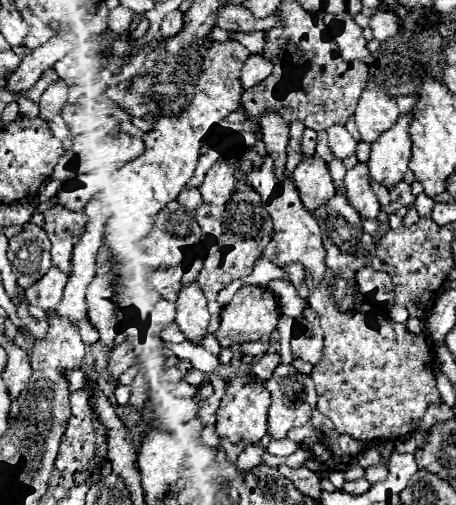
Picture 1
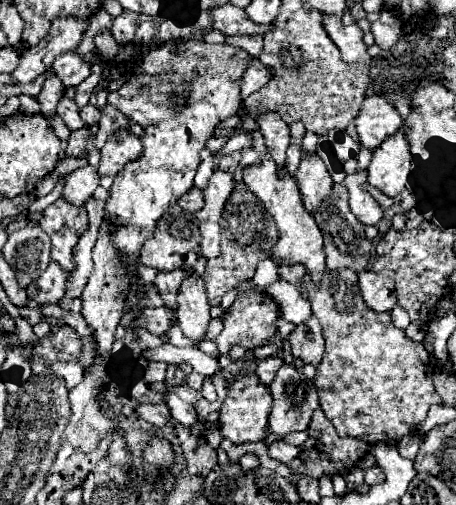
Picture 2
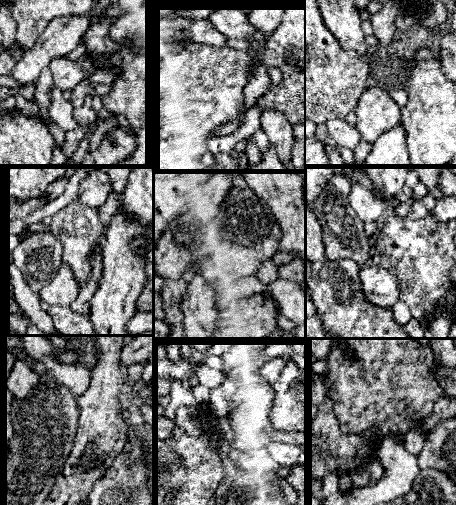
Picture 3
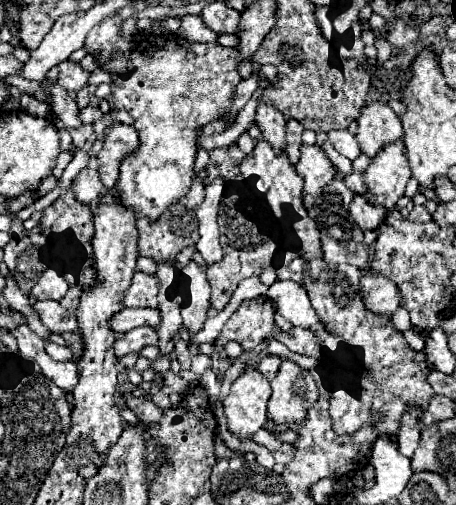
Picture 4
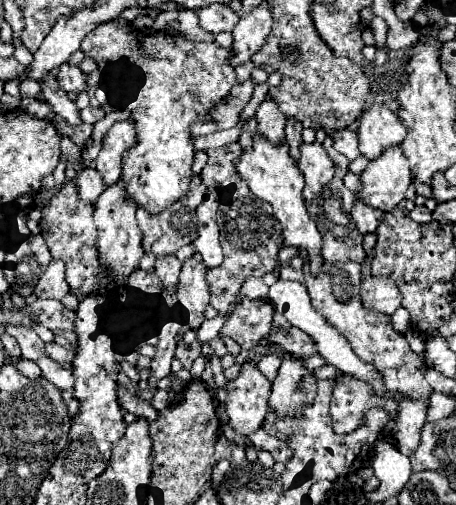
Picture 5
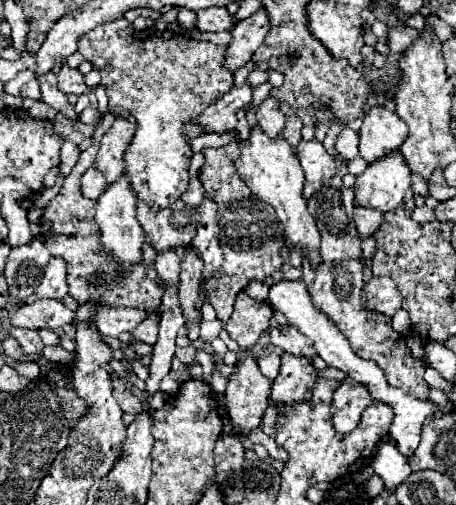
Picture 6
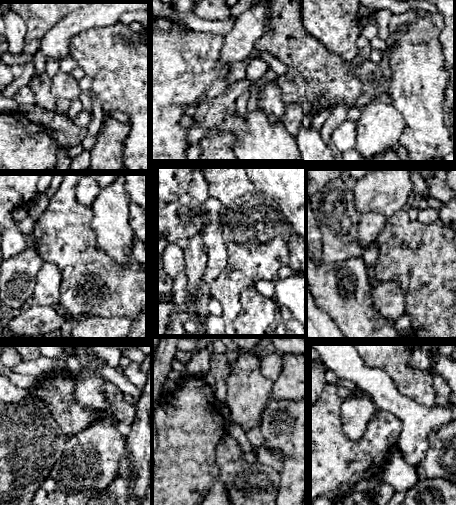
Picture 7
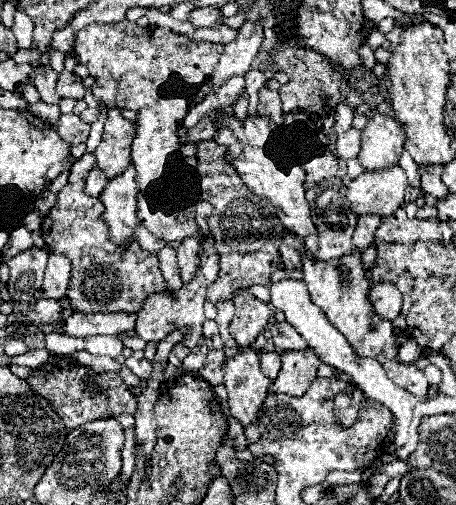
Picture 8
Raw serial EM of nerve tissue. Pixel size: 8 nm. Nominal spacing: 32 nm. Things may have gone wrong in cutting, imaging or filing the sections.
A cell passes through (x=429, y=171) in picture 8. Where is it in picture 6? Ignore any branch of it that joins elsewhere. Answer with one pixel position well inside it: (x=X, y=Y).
(x=438, y=188)

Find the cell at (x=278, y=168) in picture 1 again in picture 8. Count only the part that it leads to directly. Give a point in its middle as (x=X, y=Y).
(x=269, y=107)

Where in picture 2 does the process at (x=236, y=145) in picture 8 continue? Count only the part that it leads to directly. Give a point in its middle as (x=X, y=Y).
(x=300, y=242)

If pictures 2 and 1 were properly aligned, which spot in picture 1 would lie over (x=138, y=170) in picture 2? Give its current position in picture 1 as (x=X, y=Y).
(x=136, y=166)

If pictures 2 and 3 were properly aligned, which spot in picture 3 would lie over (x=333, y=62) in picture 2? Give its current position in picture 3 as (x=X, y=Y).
(x=332, y=51)

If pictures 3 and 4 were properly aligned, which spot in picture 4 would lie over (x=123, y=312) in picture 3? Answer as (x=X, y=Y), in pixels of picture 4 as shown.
(x=112, y=308)

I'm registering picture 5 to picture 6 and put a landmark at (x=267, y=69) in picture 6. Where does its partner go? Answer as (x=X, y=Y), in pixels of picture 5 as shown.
(x=267, y=69)

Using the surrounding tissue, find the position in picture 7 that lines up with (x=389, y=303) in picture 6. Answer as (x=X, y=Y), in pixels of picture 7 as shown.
(x=392, y=305)

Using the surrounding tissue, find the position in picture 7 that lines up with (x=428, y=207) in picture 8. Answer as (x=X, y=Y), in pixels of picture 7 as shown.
(x=431, y=209)

